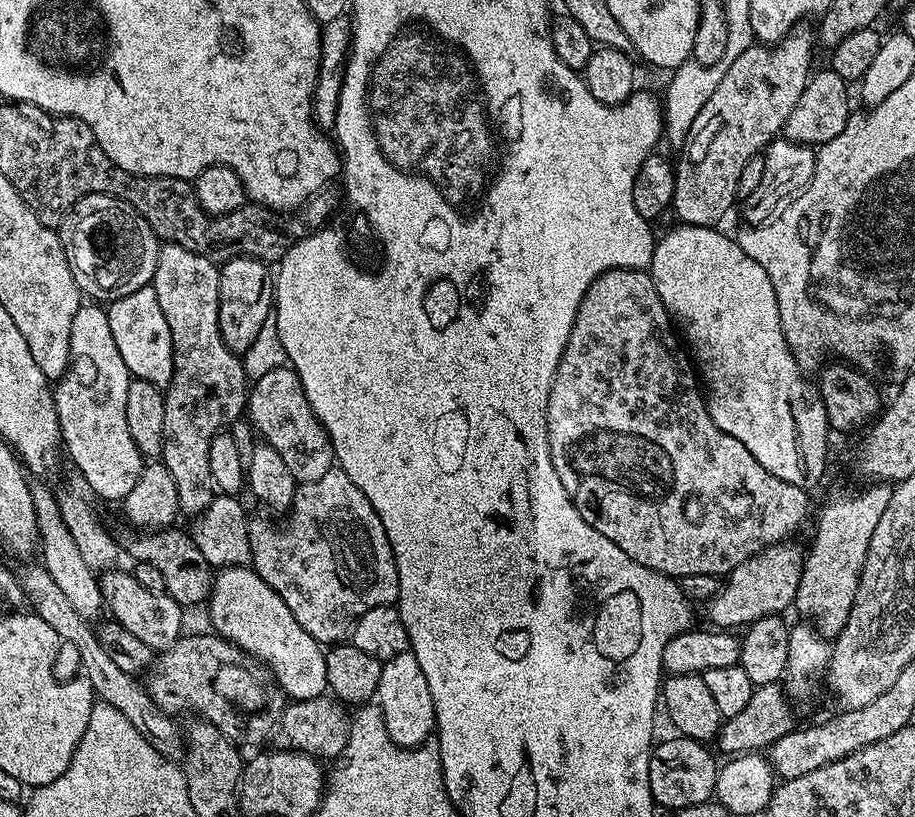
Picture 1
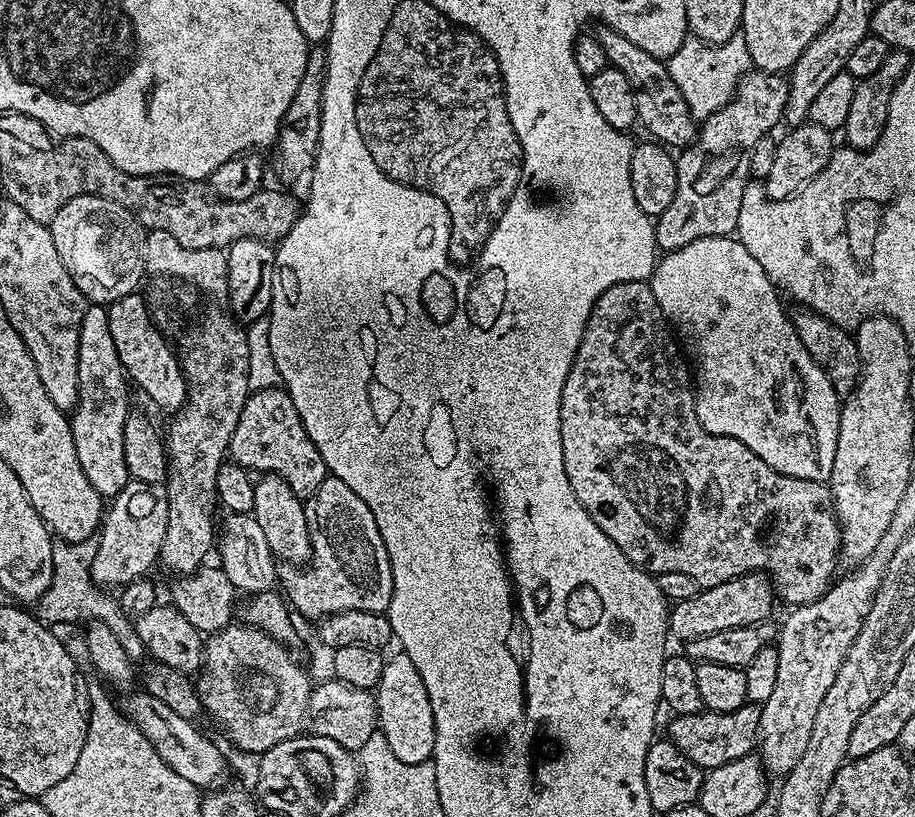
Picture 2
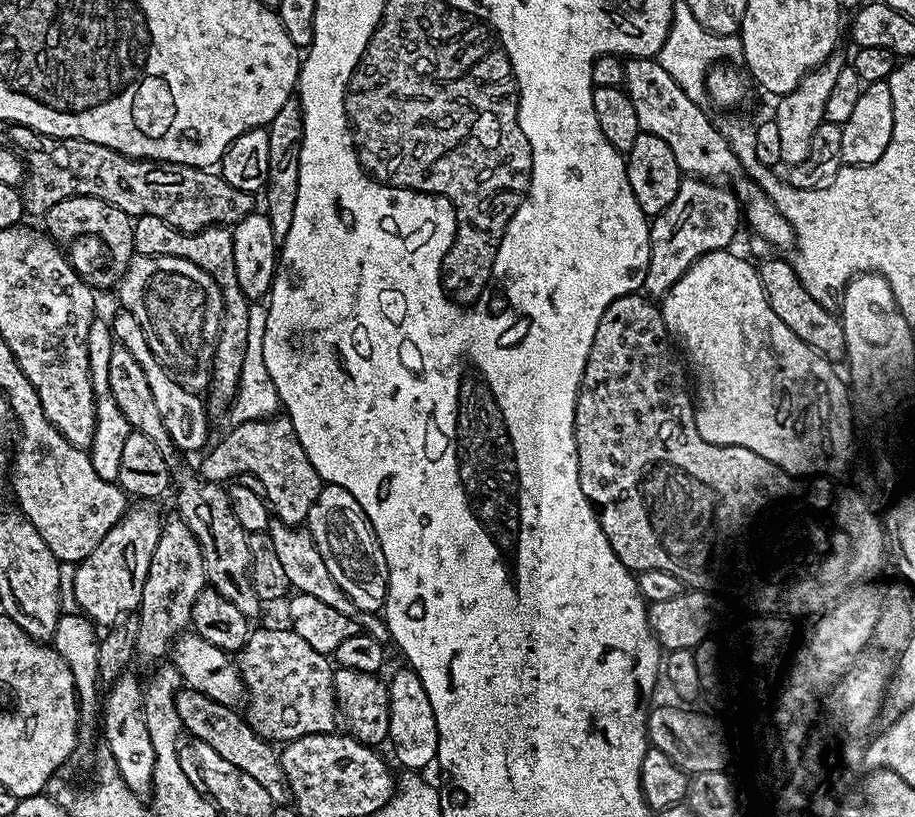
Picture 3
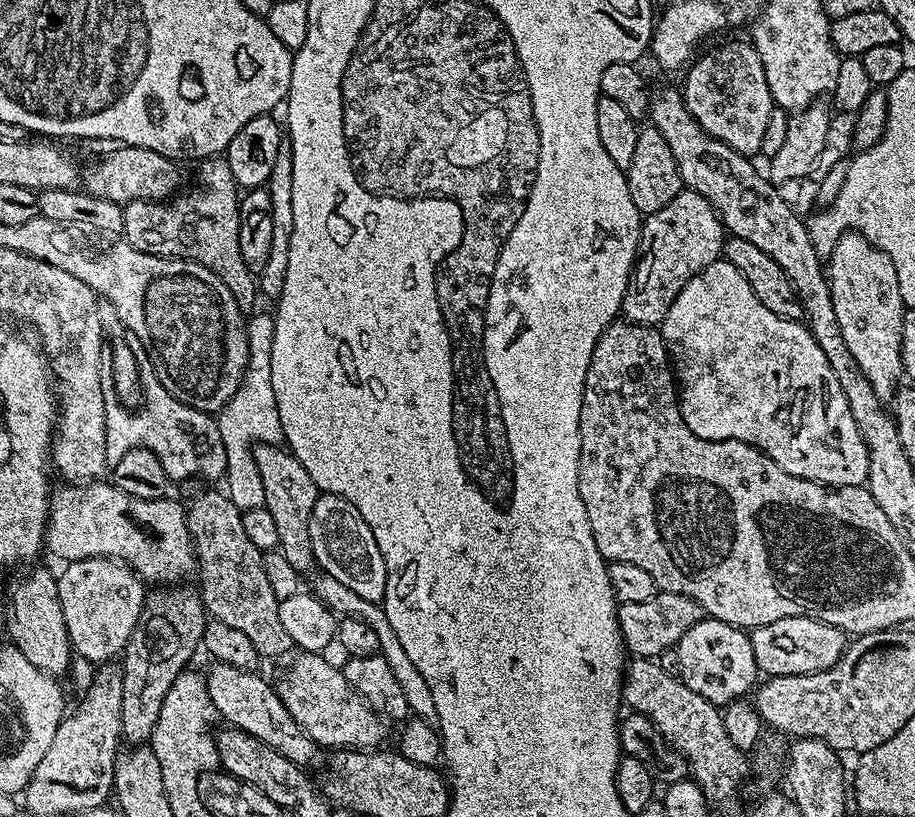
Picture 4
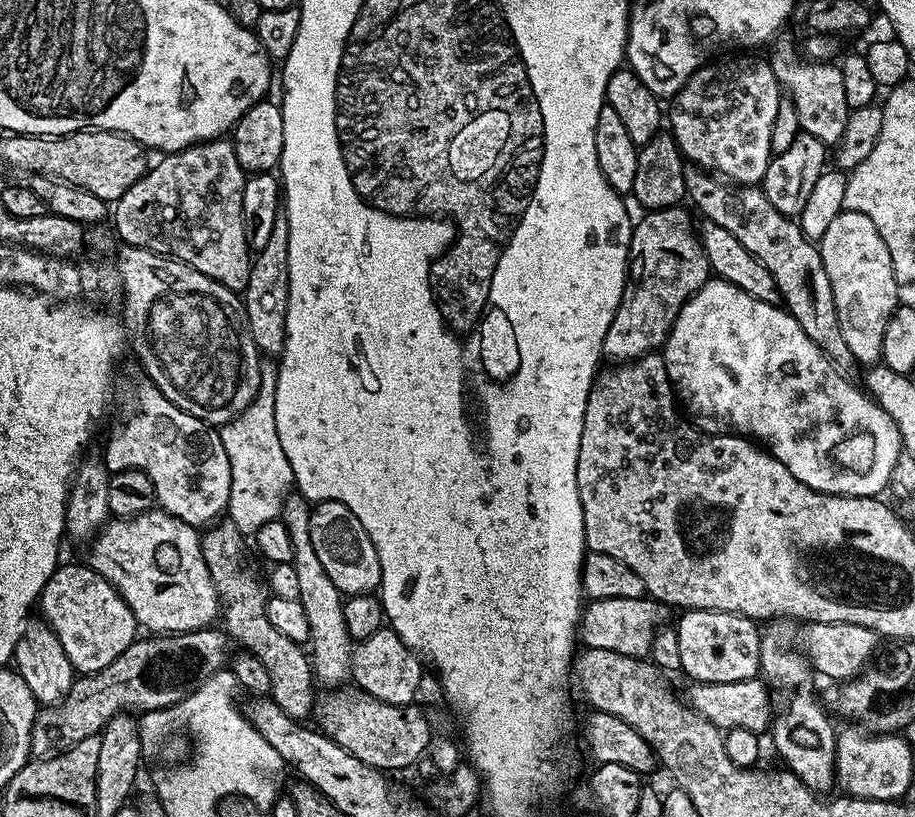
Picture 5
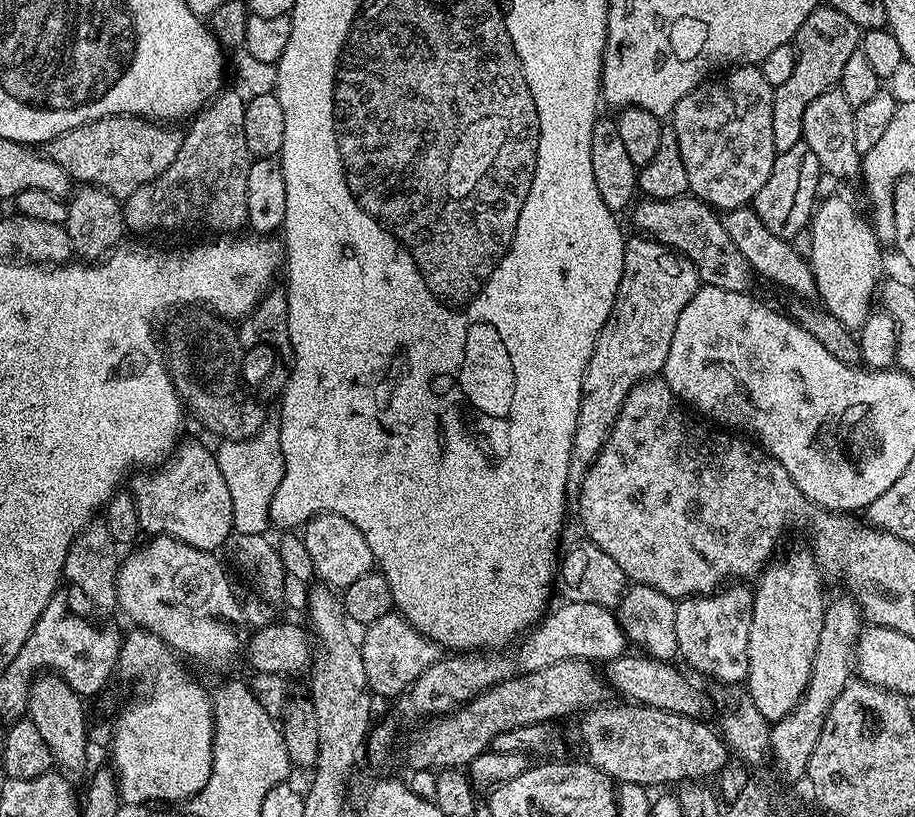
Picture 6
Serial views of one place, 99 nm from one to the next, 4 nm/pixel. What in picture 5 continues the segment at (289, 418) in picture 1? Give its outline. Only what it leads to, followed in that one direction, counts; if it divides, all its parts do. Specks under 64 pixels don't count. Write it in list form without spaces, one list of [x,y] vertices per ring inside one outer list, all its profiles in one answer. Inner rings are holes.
[[[289,494],[284,497],[282,521],[290,534],[293,543],[293,558],[291,560],[294,570],[298,570],[298,594],[300,604],[306,612],[309,623],[310,659],[312,670],[317,681],[320,680],[329,689],[336,690],[341,687],[352,675],[352,650],[354,641],[346,630],[344,617],[345,597],[330,582],[330,574],[322,567],[322,562],[314,550],[314,542],[310,538],[310,514],[312,508],[309,501],[299,494]]]

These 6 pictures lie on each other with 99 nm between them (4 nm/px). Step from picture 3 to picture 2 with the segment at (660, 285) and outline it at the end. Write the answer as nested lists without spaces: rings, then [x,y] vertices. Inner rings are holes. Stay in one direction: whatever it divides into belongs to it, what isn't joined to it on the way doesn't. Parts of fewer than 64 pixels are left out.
[[[749,70],[738,82],[732,101],[699,125],[696,139],[676,156],[678,190],[674,190],[674,202],[654,220],[656,247],[661,253],[690,246],[698,238],[735,233],[742,194],[750,182],[750,150],[758,138],[769,135],[771,128],[783,121],[787,97],[788,82],[783,75]]]

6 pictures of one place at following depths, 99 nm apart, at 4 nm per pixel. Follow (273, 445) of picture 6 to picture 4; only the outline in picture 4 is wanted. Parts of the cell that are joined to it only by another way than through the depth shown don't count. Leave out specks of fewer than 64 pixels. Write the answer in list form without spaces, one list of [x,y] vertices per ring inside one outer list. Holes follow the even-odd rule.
[[[253,313],[246,324],[248,364],[243,382],[227,406],[217,413],[219,433],[226,449],[227,470],[224,475],[226,494],[241,511],[263,507],[265,486],[254,462],[252,449],[257,443],[275,444],[283,441],[277,398],[271,381],[270,354],[273,353],[275,317],[271,314]]]

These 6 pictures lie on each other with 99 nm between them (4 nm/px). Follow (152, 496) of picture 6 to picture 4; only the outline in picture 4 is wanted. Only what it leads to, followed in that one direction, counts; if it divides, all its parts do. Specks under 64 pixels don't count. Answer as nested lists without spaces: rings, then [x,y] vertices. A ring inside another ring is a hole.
[[[154,376],[145,379],[142,409],[135,412],[116,404],[107,414],[106,460],[109,467],[116,467],[123,455],[136,448],[152,451],[172,482],[188,480],[191,476],[219,481],[227,470],[226,449],[217,417],[178,402]]]

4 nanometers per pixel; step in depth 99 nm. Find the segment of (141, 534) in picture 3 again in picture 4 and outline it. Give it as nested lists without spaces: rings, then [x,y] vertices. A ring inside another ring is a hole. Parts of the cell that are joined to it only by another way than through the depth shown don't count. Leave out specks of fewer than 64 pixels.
[[[106,556],[74,560],[65,563],[63,568],[64,573],[56,576],[58,602],[62,602],[62,618],[66,618],[75,655],[86,658],[94,666],[119,657],[142,614],[145,581],[127,564]]]

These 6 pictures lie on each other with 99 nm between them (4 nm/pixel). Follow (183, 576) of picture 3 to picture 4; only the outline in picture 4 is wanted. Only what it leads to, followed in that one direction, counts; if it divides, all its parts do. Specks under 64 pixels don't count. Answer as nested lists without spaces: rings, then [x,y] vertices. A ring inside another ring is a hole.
[[[160,586],[157,592],[149,591],[145,595],[142,614],[122,653],[120,734],[132,746],[151,741],[166,690],[170,690],[174,678],[189,667],[188,659],[196,648],[198,652],[204,638],[206,613],[200,593],[195,587],[180,587],[184,586]]]

